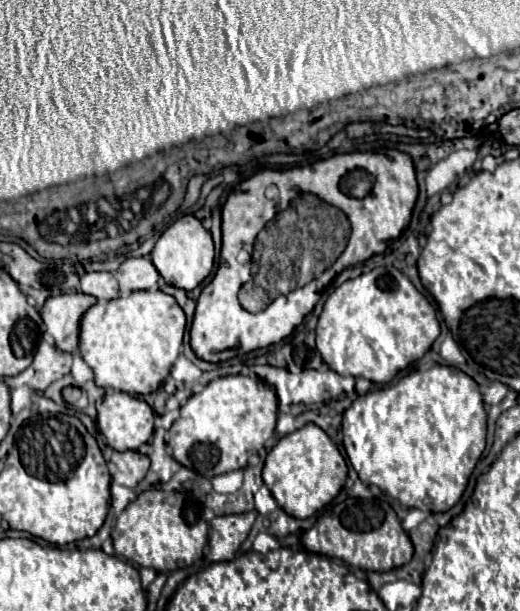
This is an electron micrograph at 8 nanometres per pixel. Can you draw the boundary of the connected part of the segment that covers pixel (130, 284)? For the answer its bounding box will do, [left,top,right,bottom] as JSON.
[116,257,160,295]

